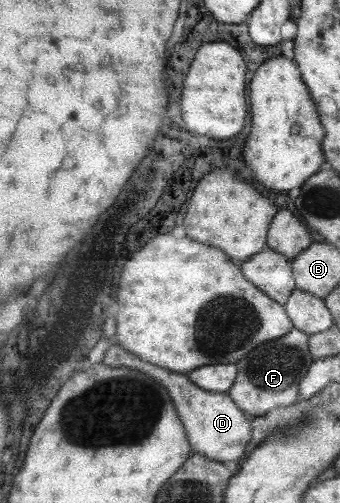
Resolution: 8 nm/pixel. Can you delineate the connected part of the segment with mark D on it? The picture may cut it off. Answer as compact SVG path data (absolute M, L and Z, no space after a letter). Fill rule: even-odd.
M117 343L105 352L102 362L113 367L135 367L135 370L149 374L160 384L163 384L170 392L176 410L186 427L193 452L221 463L237 463L239 459L246 456L248 443L252 441L252 421L255 417L243 411L228 393L207 391L191 381L188 373L172 372L167 368L159 367L157 364L147 363L137 354L131 357L131 353L125 351Z

